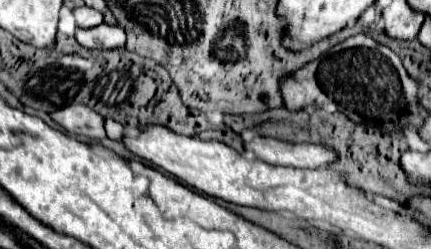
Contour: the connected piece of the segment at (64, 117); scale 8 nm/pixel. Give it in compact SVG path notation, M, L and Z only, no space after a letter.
M72 104L66 106L58 112L52 114L52 118L70 134L78 134L78 136L86 136L92 140L102 140L106 138L104 132L104 118L94 112L90 106L82 106L82 104Z

